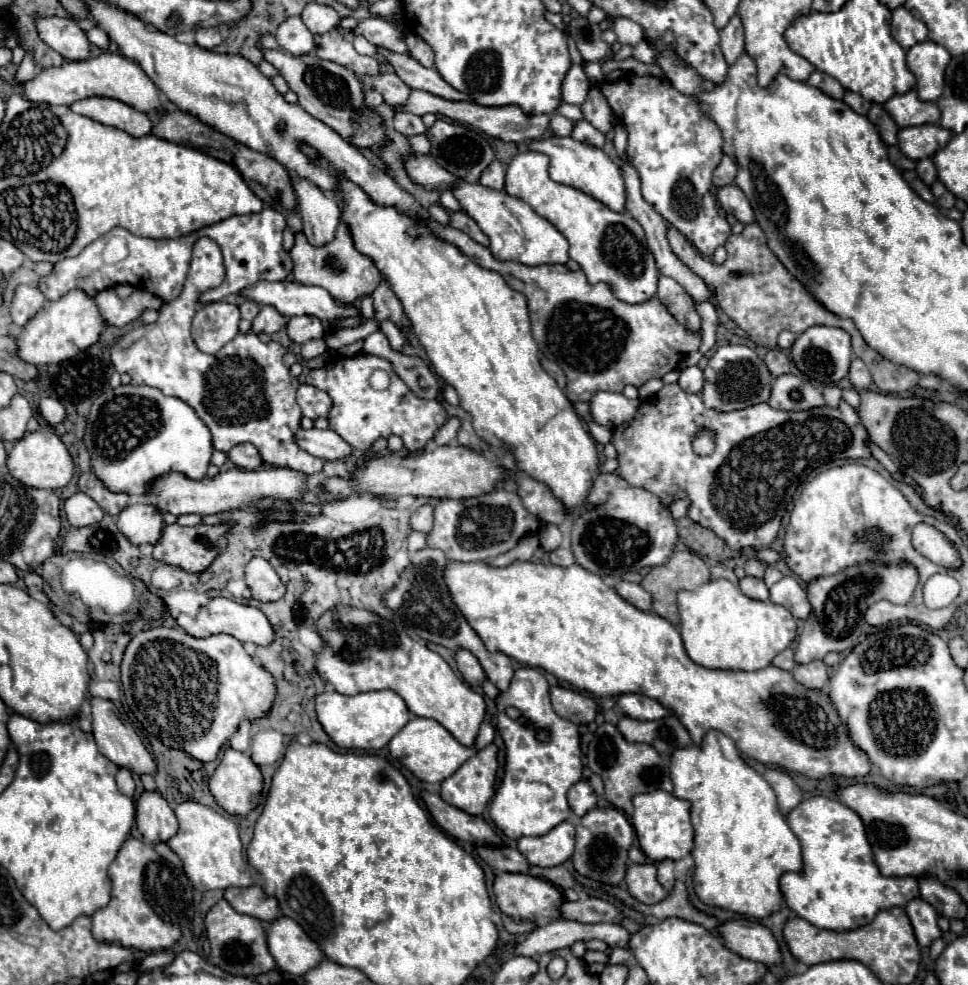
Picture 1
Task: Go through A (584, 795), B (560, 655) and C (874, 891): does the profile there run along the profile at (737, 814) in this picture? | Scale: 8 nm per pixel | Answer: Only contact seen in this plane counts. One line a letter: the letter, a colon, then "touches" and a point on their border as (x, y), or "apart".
A: apart
B: touches (726, 736)
C: touches (802, 860)

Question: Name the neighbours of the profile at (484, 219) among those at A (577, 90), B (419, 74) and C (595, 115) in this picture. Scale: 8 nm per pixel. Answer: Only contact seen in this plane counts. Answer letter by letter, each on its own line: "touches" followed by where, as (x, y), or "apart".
A: apart
B: apart
C: apart

